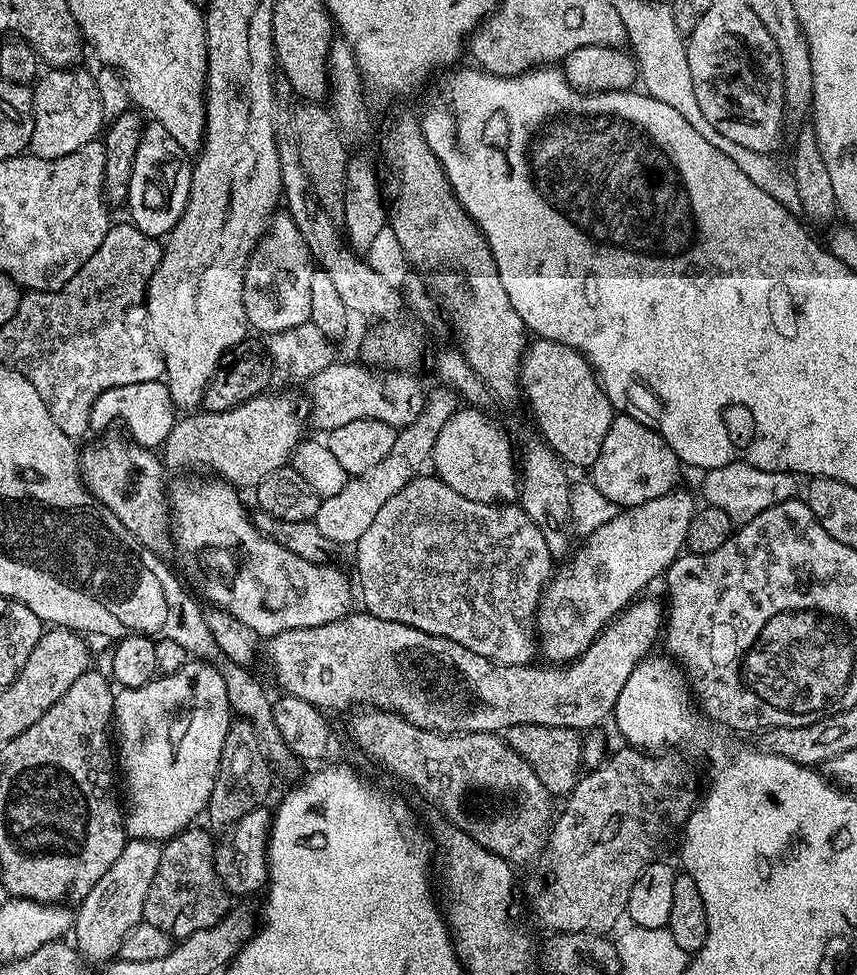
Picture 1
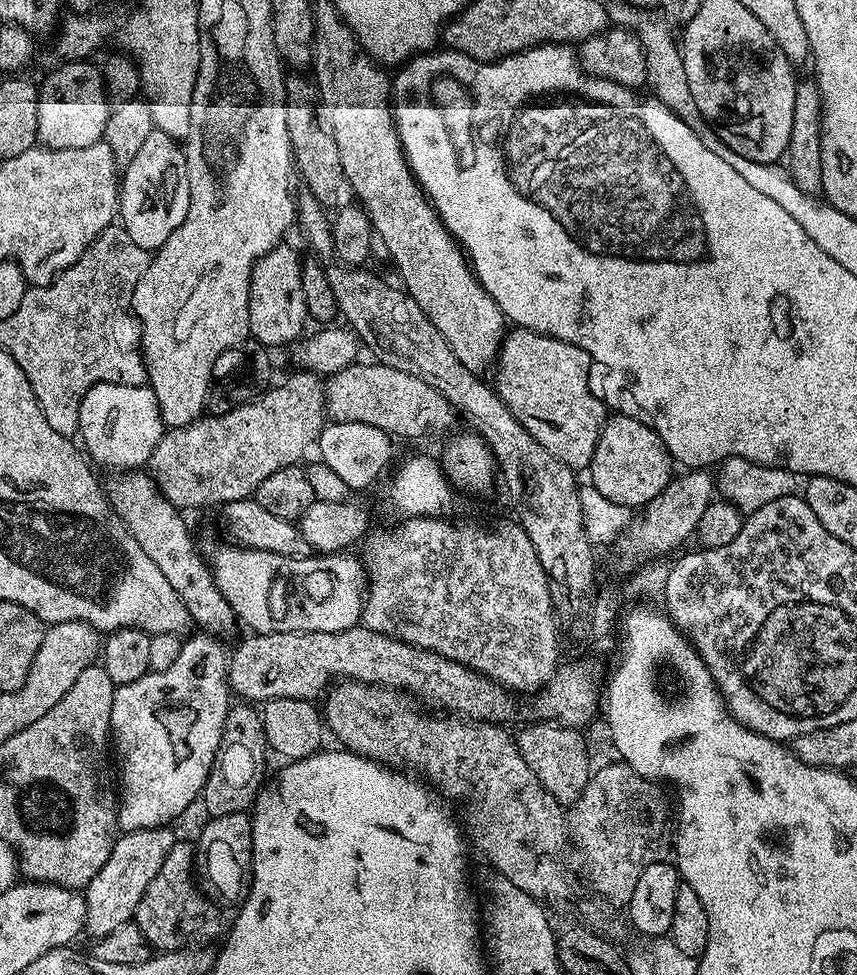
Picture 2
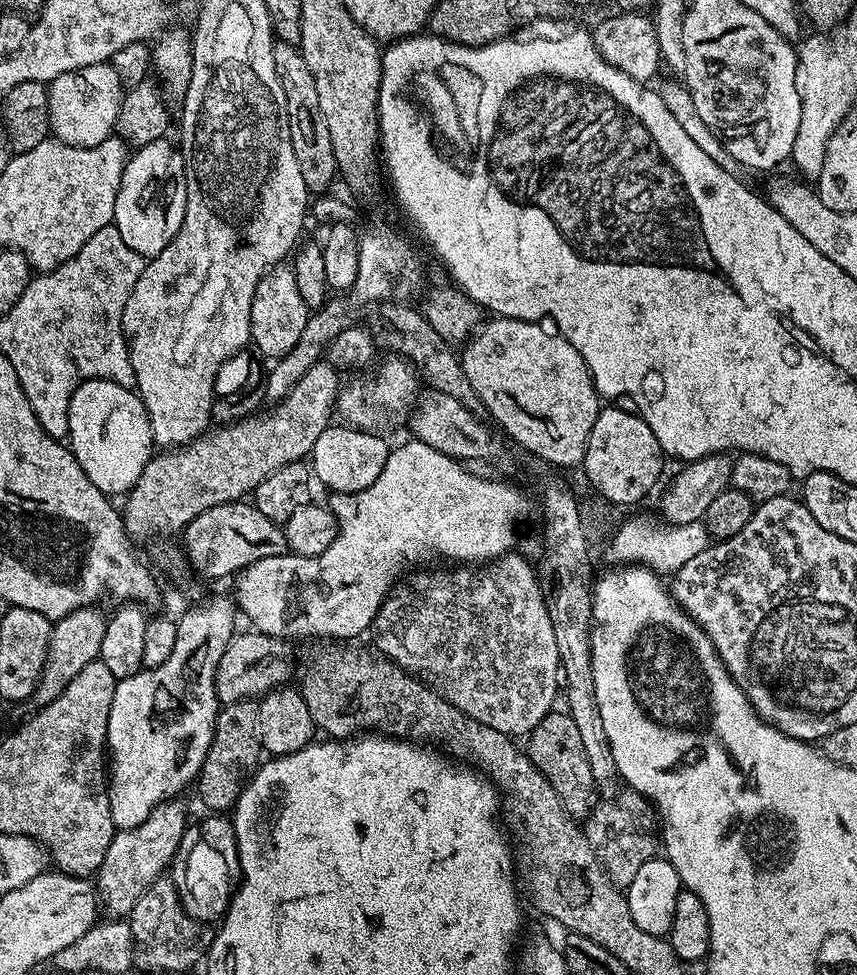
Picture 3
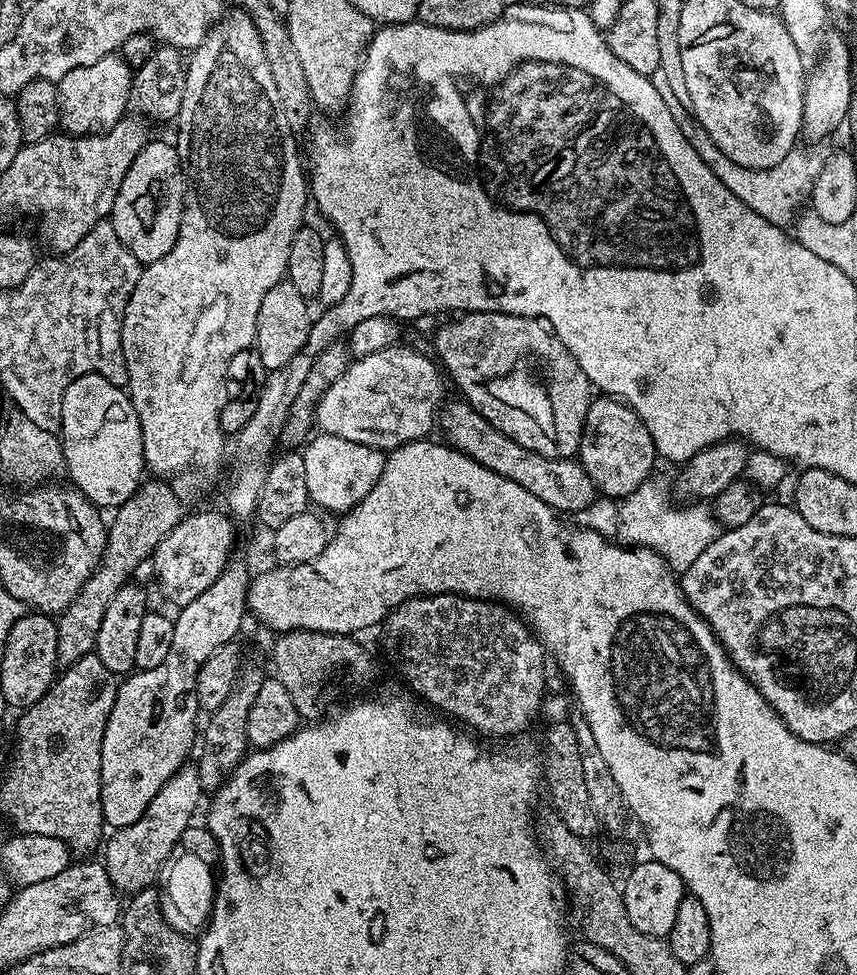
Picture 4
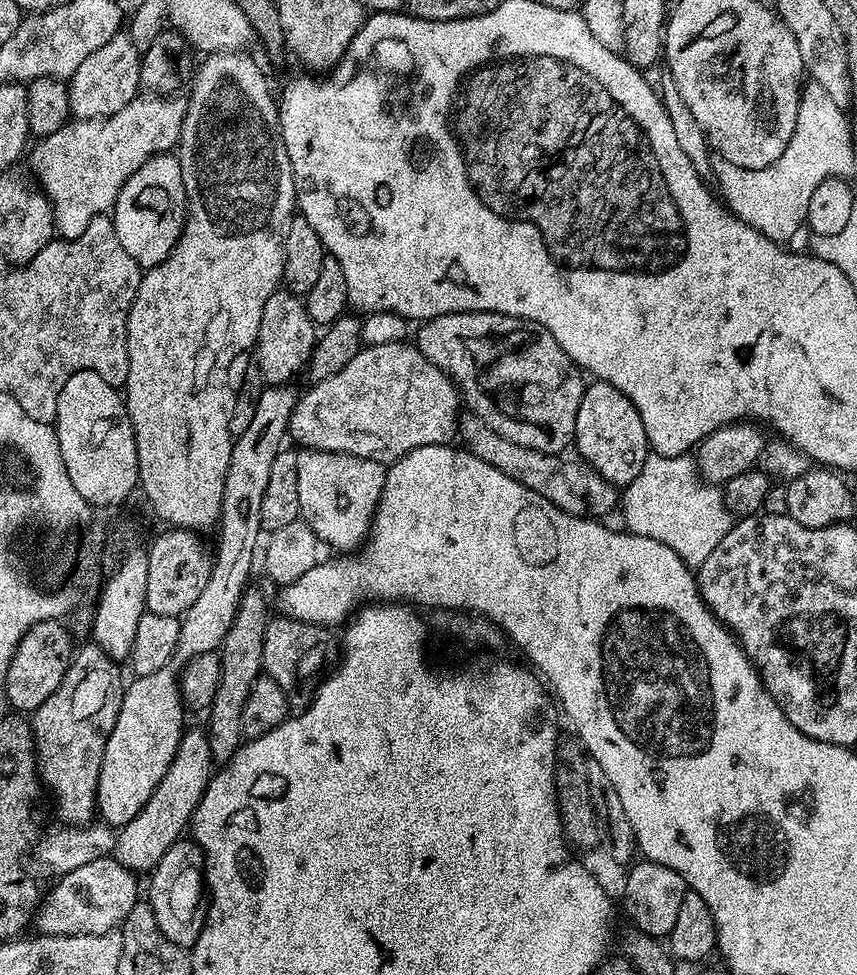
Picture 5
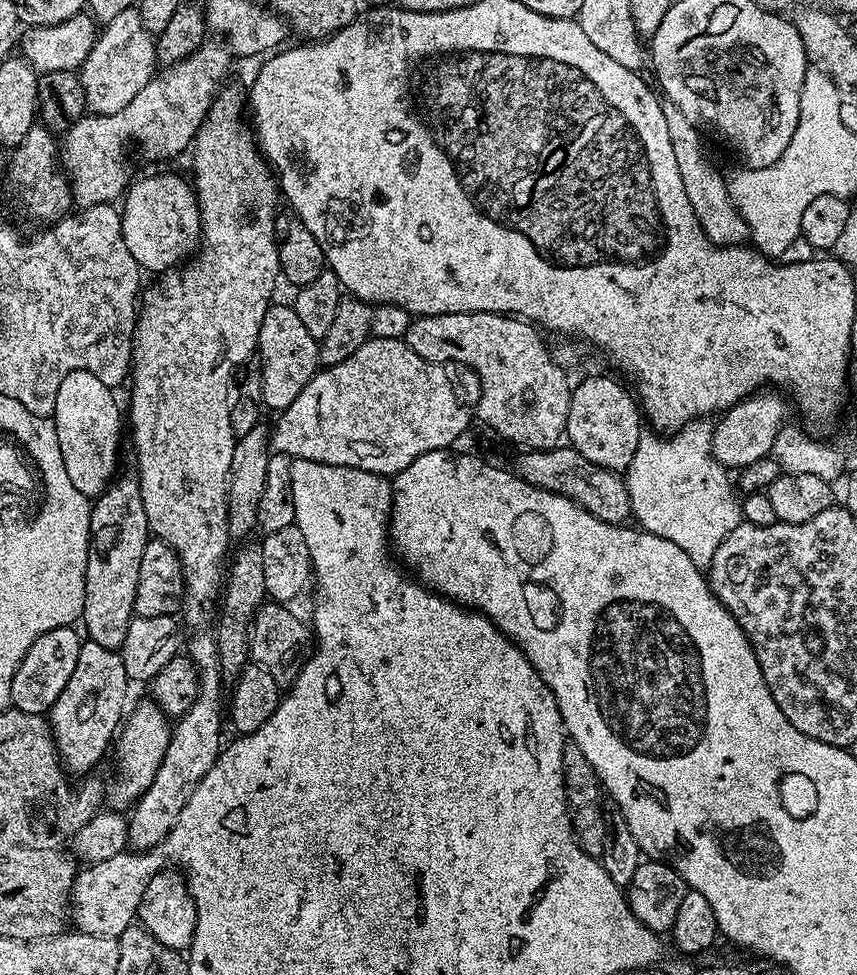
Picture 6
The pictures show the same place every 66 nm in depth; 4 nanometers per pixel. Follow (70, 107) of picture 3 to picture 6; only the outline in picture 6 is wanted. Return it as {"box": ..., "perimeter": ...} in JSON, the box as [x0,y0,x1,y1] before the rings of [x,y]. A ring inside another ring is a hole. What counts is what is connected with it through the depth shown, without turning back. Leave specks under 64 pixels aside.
{"box":[78,7,157,116],"perimeter":[[[135,7],[124,8],[118,18],[103,25],[90,54],[86,54],[84,63],[78,69],[85,109],[98,116],[118,114],[118,110],[123,110],[134,99],[134,94],[152,80],[157,66],[153,33],[144,29]]]}

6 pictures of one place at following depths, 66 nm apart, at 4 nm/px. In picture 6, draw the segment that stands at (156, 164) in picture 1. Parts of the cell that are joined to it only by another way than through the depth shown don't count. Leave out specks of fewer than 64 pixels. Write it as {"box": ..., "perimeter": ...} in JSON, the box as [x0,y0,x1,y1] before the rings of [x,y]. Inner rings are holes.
{"box":[120,172,200,274],"perimeter":[[[160,172],[157,176],[144,176],[141,180],[133,179],[129,183],[122,197],[122,211],[120,212],[120,221],[122,222],[122,238],[126,242],[126,250],[130,250],[130,254],[134,254],[134,262],[138,262],[141,269],[152,271],[152,274],[159,274],[168,271],[169,268],[175,268],[181,262],[187,261],[189,257],[195,253],[200,238],[200,212],[196,206],[196,194],[192,191],[192,185],[187,179],[184,180],[180,176],[175,176],[172,172]]]}

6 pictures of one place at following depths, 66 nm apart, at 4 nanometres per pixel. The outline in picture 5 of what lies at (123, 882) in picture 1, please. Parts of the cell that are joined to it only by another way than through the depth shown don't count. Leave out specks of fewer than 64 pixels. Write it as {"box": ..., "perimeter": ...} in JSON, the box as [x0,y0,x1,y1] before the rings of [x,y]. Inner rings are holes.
{"box":[114,731,214,873],"perimeter":[[[185,731],[174,754],[174,762],[170,762],[170,770],[162,774],[162,782],[158,782],[154,794],[150,794],[150,802],[146,802],[146,806],[142,806],[142,810],[138,810],[138,814],[134,814],[134,818],[116,832],[114,859],[134,873],[151,873],[158,866],[162,854],[181,839],[179,836],[183,832],[185,835],[192,823],[192,811],[208,789],[208,781],[213,775],[214,761],[207,731]]]}

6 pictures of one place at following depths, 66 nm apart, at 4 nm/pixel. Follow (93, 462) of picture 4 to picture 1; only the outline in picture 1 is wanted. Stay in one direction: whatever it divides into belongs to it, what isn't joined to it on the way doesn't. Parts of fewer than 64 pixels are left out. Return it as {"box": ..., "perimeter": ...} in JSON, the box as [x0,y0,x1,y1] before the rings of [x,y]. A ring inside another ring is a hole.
{"box":[89,379,178,450],"perimeter":[[[163,379],[154,382],[134,382],[134,386],[118,386],[106,390],[94,402],[90,410],[89,429],[96,434],[103,433],[111,424],[121,420],[128,427],[127,435],[144,448],[153,450],[163,445],[164,439],[170,434],[170,430],[178,419],[178,409],[172,403],[170,390]]]}

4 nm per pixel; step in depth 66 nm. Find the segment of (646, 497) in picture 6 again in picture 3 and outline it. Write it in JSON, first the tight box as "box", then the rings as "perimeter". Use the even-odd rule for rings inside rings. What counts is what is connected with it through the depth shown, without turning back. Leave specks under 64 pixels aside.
{"box":[608,514,710,576],"perimeter":[[[636,514],[630,518],[625,517],[613,536],[608,540],[608,554],[612,560],[611,563],[619,565],[641,564],[648,567],[652,572],[659,576],[673,576],[678,569],[681,569],[686,562],[690,562],[695,555],[700,554],[702,550],[708,547],[710,537],[703,523],[696,521],[694,523],[670,524],[665,521],[653,518],[648,514]]]}

